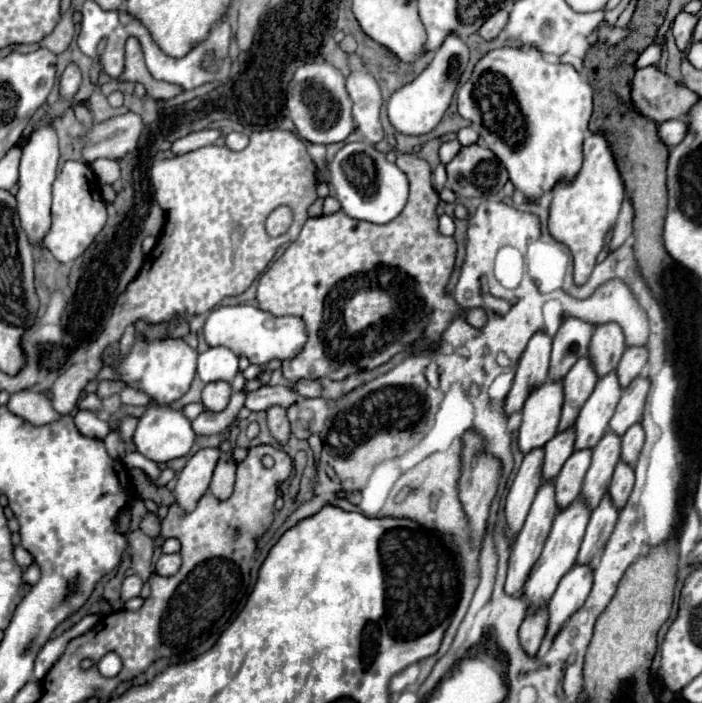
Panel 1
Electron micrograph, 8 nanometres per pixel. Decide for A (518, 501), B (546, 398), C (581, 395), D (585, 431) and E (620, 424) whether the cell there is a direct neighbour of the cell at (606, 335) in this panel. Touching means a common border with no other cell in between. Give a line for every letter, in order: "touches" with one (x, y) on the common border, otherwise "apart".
A: apart
B: apart
C: touches (593, 365)
D: touches (607, 373)
E: apart

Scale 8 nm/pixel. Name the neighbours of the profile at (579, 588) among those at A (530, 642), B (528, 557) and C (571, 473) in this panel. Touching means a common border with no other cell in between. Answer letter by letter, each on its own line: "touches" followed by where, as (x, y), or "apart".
A: touches (546, 620)
B: apart
C: apart

